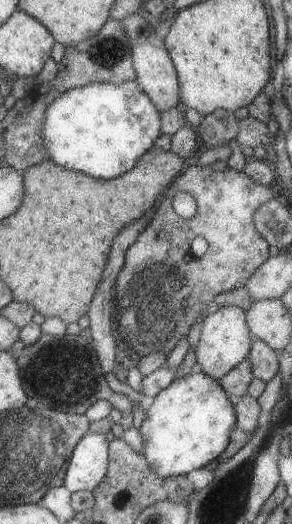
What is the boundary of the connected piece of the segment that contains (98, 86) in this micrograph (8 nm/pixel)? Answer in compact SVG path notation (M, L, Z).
M136 80L112 84L93 82L80 88L65 90L45 108L41 122L42 144L54 164L77 170L87 176L110 180L127 173L145 152L154 150L160 132L159 112L153 102L141 91Z

